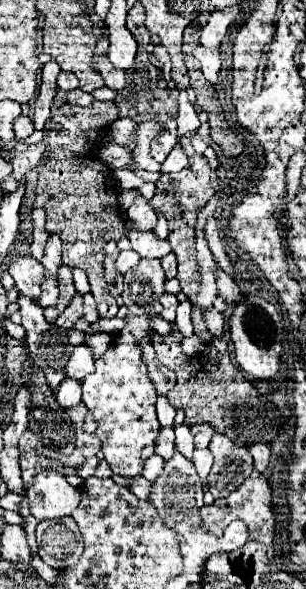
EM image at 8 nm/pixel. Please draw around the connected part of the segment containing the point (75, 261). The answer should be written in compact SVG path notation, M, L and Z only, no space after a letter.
M95 101L89 107L61 105L45 123L45 153L39 163L39 183L33 207L45 211L47 233L65 233L67 243L63 243L63 263L69 267L79 267L89 275L91 293L95 297L101 317L113 317L113 297L103 279L103 249L111 239L125 237L125 227L119 217L117 197L121 193L119 181L115 181L111 167L99 161L99 149L103 141L99 133L107 131L111 123L119 117L115 103Z

